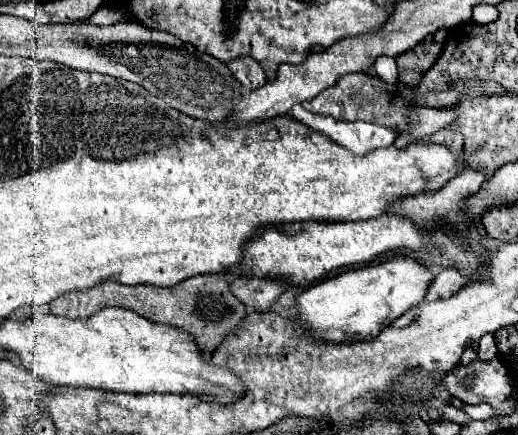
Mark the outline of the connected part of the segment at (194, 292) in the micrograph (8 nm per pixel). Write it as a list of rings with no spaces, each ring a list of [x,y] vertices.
[[[222,274],[192,276],[172,288],[156,288],[150,284],[124,286],[120,282],[102,282],[96,284],[96,288],[88,288],[84,292],[66,292],[64,296],[58,296],[50,304],[50,312],[66,318],[88,318],[96,314],[98,308],[106,306],[120,306],[144,316],[150,322],[170,324],[180,330],[186,330],[196,338],[202,352],[214,352],[224,340],[224,336],[246,318],[246,306],[230,292],[228,282]]]

